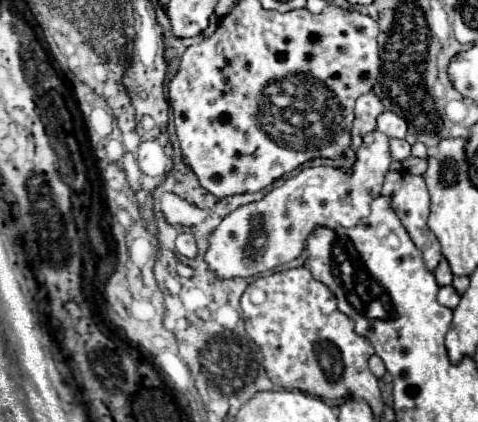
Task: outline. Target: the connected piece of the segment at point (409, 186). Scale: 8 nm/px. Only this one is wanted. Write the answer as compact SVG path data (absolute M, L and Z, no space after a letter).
M392 170L382 186L382 194L390 194L392 196L392 208L396 210L396 214L400 216L406 232L410 234L412 242L420 248L420 252L424 254L424 262L428 270L434 270L438 266L438 262L442 260L442 250L440 250L440 242L436 240L434 232L430 232L428 228L428 216L430 216L430 196L428 196L428 188L422 176L414 176L406 170Z

